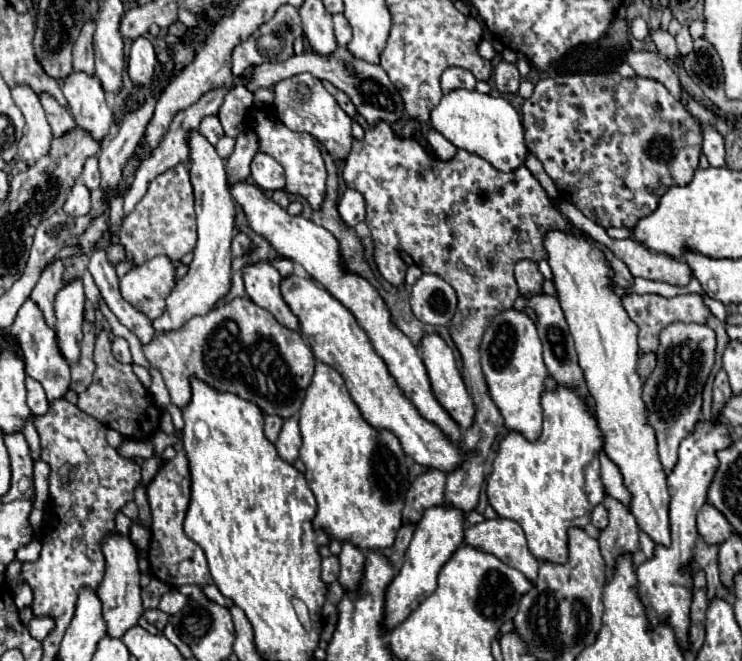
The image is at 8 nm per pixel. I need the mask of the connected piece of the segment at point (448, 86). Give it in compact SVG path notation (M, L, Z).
M452 66L452 68L448 68L442 74L442 92L444 94L448 90L454 90L454 88L468 88L468 90L472 90L474 86L476 86L476 78L474 78L474 74L470 70Z

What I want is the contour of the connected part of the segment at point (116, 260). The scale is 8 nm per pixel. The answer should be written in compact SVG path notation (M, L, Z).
M110 244L108 248L106 248L106 254L108 254L108 260L110 260L110 264L112 266L118 266L122 260L124 260L124 246L122 244Z

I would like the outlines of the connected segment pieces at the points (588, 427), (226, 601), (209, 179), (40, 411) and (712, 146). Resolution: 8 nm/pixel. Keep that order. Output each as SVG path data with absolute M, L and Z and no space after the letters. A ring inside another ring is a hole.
M556 384L554 390L544 390L544 394L542 394L542 408L544 408L544 430L542 430L542 434L540 434L538 440L530 442L528 438L524 438L524 436L522 436L520 432L516 432L516 430L510 430L510 432L500 440L500 444L498 444L498 454L496 454L494 462L492 462L492 474L488 476L486 494L488 494L490 504L492 504L494 510L498 512L498 516L510 518L510 520L518 522L518 524L524 528L524 534L526 534L526 540L528 540L528 548L530 548L530 552L532 552L540 562L548 560L548 562L564 564L564 562L568 560L568 534L566 534L568 528L572 528L572 526L584 528L584 526L590 522L590 512L592 512L592 508L604 500L604 484L602 484L602 476L600 476L600 456L598 456L598 452L604 448L604 434L602 434L602 430L600 430L600 426L598 426L596 416L588 410L586 400L584 400L584 398L580 396L580 392L576 392L574 388L568 388L568 386L564 386L564 384Z
M214 584L206 586L206 588L204 588L204 594L206 594L210 600L214 600L216 604L220 604L220 606L226 606L226 608L232 608L232 606L234 606L234 602L232 602L230 598L222 596L222 594L220 594L220 590L218 590Z
M188 132L190 148L190 180L196 198L197 243L194 260L190 262L188 274L176 284L166 302L166 312L152 322L156 334L176 330L188 318L196 314L206 314L228 290L230 290L230 242L234 236L234 202L230 198L230 188L226 184L226 160L216 154L216 148L198 132Z
M26 378L26 390L28 390L28 408L32 410L32 414L44 416L48 412L48 400L44 388L34 378Z
M704 126L702 132L704 132L704 146L702 146L702 150L704 150L710 166L722 168L726 164L724 162L724 140L720 138L720 134L716 130L712 130L708 126Z

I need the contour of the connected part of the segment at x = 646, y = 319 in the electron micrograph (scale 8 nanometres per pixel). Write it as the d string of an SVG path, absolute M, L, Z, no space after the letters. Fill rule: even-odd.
M628 294L622 298L622 304L628 312L628 316L638 324L640 328L640 334L638 334L638 344L640 344L640 352L646 354L646 352L654 352L656 346L658 346L658 336L660 332L674 324L674 322L684 322L684 324L690 324L690 322L696 322L696 324L704 324L710 310L704 306L702 298L696 296L696 294L684 294L684 296L674 296L674 298L664 298L664 296L658 296L658 294Z

